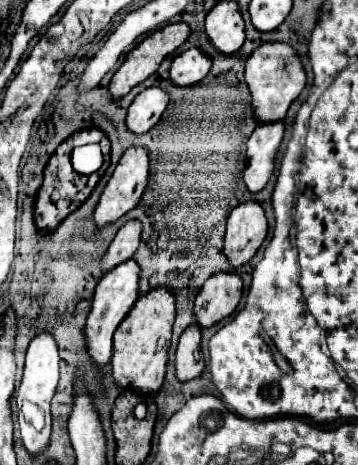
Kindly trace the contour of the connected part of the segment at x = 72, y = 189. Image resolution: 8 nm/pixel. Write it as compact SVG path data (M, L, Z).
M83 129L83 131L73 133L69 139L65 139L65 141L57 147L57 151L53 153L53 157L49 159L47 167L51 165L53 169L45 169L43 185L41 185L41 189L39 189L37 195L35 195L35 225L37 225L37 229L39 229L41 235L53 233L69 213L73 213L75 209L79 209L79 207L85 203L85 199L91 195L91 191L93 191L95 185L99 183L101 173L81 175L81 173L75 173L75 169L65 169L65 167L71 167L71 151L73 151L75 147L89 145L89 143L99 143L99 145L101 145L103 159L105 159L105 167L109 167L109 139L105 137L103 131L99 131L99 129Z

